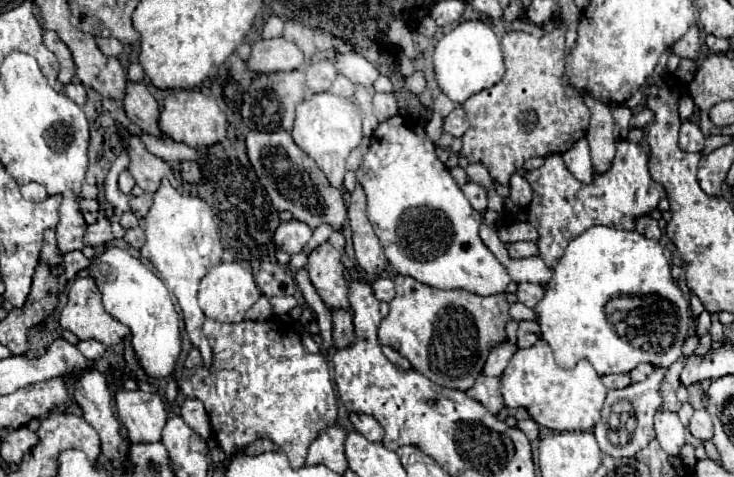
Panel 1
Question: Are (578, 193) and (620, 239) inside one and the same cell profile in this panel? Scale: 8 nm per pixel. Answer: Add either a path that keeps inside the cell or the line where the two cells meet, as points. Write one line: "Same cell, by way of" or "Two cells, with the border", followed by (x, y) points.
Two cells, with the border (562, 256), (565, 254), (567, 245), (575, 237), (578, 237), (591, 227), (604, 225), (616, 227), (617, 229), (626, 229), (627, 231), (635, 230)

